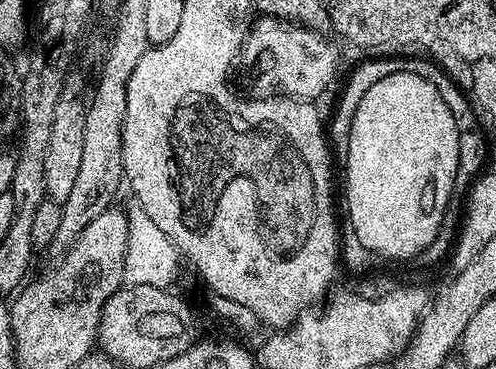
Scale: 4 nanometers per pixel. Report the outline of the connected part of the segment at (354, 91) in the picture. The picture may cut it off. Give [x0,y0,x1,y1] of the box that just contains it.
[329,58,472,150]

